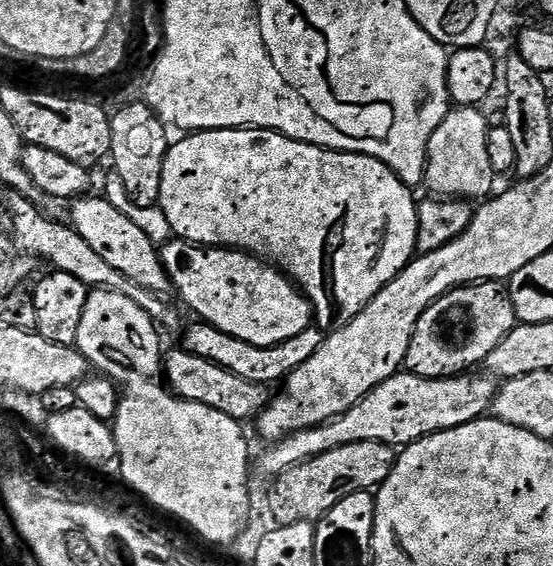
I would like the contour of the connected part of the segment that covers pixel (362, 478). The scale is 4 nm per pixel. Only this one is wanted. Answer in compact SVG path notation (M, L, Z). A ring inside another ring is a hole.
M353 442L337 450L329 450L311 460L301 462L280 476L274 477L271 493L265 496L265 502L273 508L277 522L296 524L297 522L317 522L341 498L354 492L371 492L389 478L395 465L397 452L392 445L381 442Z

